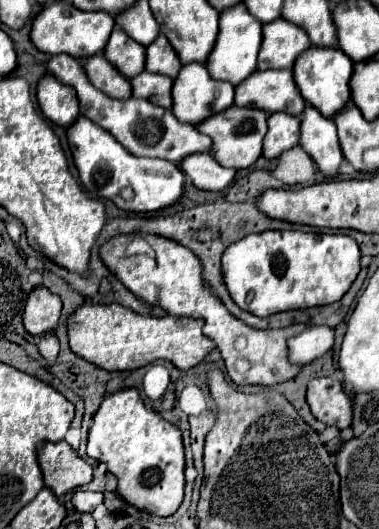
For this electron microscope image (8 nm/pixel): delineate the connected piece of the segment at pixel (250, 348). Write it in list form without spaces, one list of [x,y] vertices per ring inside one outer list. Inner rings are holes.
[[[146,234],[148,244],[156,252],[156,258],[142,258],[140,264],[130,262],[124,256],[124,250],[130,242],[130,236],[110,238],[100,246],[100,258],[106,268],[140,300],[164,308],[172,316],[192,316],[204,320],[204,334],[214,340],[218,346],[222,360],[226,364],[226,372],[234,384],[258,384],[258,386],[276,386],[286,380],[292,380],[302,370],[300,364],[292,364],[288,360],[288,344],[286,340],[300,334],[306,326],[294,324],[280,330],[256,330],[248,328],[242,320],[236,320],[230,312],[226,312],[224,304],[212,296],[212,290],[204,286],[200,260],[196,260],[194,252],[176,244],[174,240],[160,238],[156,234]]]

